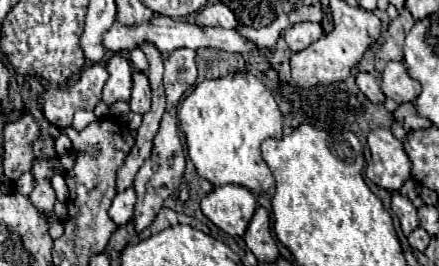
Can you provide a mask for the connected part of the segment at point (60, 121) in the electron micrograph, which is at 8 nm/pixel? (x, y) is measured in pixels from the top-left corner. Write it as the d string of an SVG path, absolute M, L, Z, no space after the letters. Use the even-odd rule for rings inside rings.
M93 64L83 70L75 84L65 88L49 88L43 98L45 118L59 130L65 130L73 122L77 110L93 110L101 102L101 90L107 82L107 70L101 64Z

